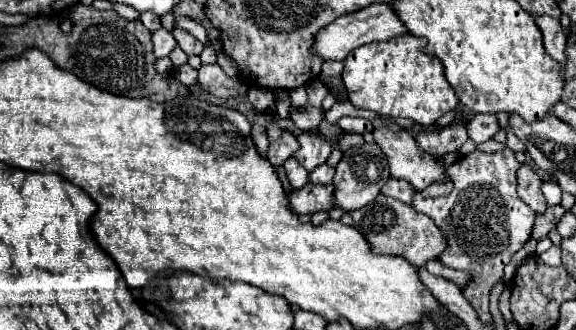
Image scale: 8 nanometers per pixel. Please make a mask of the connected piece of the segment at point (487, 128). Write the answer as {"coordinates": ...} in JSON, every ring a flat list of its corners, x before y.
{"coordinates":[[475,115,475,117,471,117,467,131,475,143,485,143,499,131,497,117,495,115]]}

